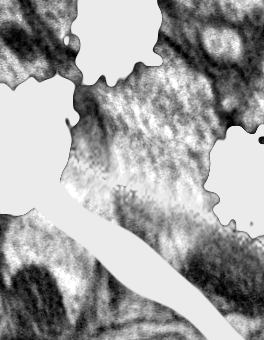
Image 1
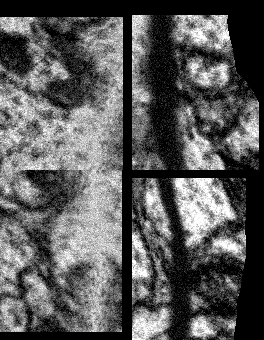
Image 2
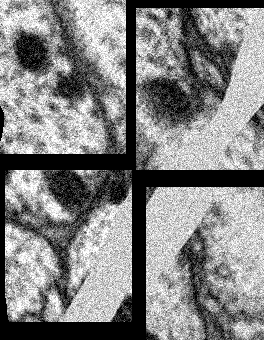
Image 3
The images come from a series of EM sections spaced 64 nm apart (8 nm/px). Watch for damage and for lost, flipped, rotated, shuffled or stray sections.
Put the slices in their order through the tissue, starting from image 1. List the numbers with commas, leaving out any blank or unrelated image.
1, 2, 3

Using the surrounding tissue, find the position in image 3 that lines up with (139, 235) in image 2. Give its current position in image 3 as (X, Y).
(193, 302)

